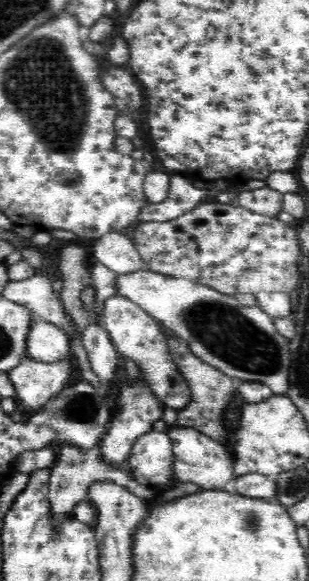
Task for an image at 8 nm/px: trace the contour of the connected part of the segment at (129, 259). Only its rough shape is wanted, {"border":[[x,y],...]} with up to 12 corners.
{"border":[[121,231],[99,237],[93,255],[120,275],[145,267]]}

